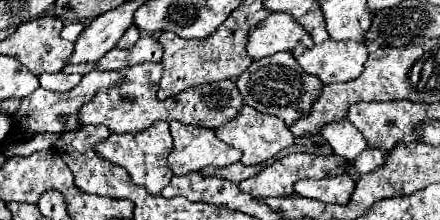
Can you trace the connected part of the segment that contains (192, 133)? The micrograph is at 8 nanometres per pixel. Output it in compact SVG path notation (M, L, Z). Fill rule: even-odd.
M171 122L171 136L175 146L169 154L169 168L173 174L183 176L209 164L229 166L241 160L241 152L219 140L209 128Z

